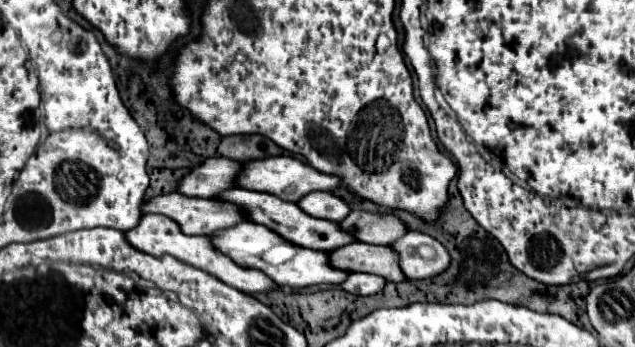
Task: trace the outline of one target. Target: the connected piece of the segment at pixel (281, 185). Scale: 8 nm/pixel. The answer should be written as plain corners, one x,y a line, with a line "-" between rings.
288,155
246,161
246,163
242,163
242,167
246,167
246,171
242,171
242,179
238,179
240,189
270,193
270,195
276,195
290,203
298,203
304,195
308,195
312,191
332,191
340,185
340,179
336,179
334,175
324,175
324,173
312,169
310,165
298,161
296,157
288,157

